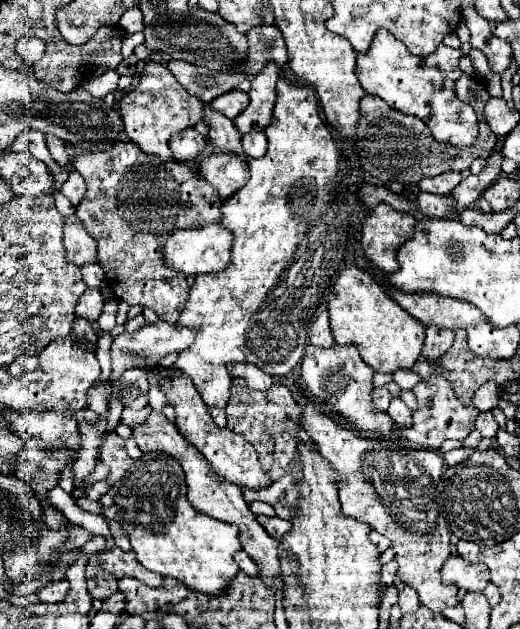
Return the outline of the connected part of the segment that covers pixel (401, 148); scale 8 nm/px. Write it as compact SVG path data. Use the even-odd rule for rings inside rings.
M463 74L455 82L455 92L459 94L459 100L471 104L479 116L479 138L477 142L465 148L455 148L455 146L437 142L431 136L425 122L421 122L417 116L393 110L381 98L365 94L359 102L359 126L355 136L355 150L359 156L361 168L381 182L417 184L425 176L437 176L449 170L461 172L461 170L467 170L475 158L487 158L493 146L497 144L497 136L491 134L491 130L485 126L485 120L483 120L483 106L489 100L489 92L485 90L485 84L481 78L473 78L467 74Z

